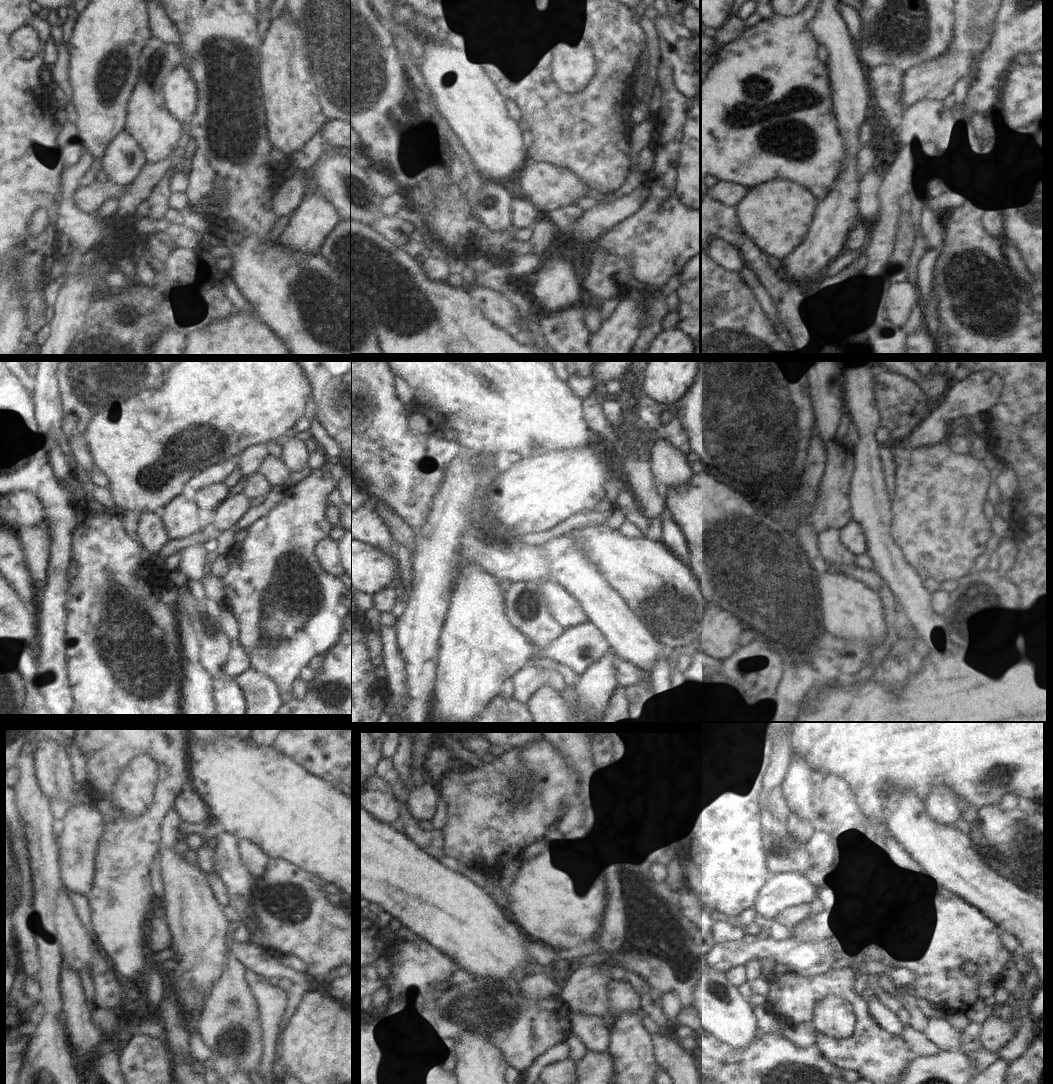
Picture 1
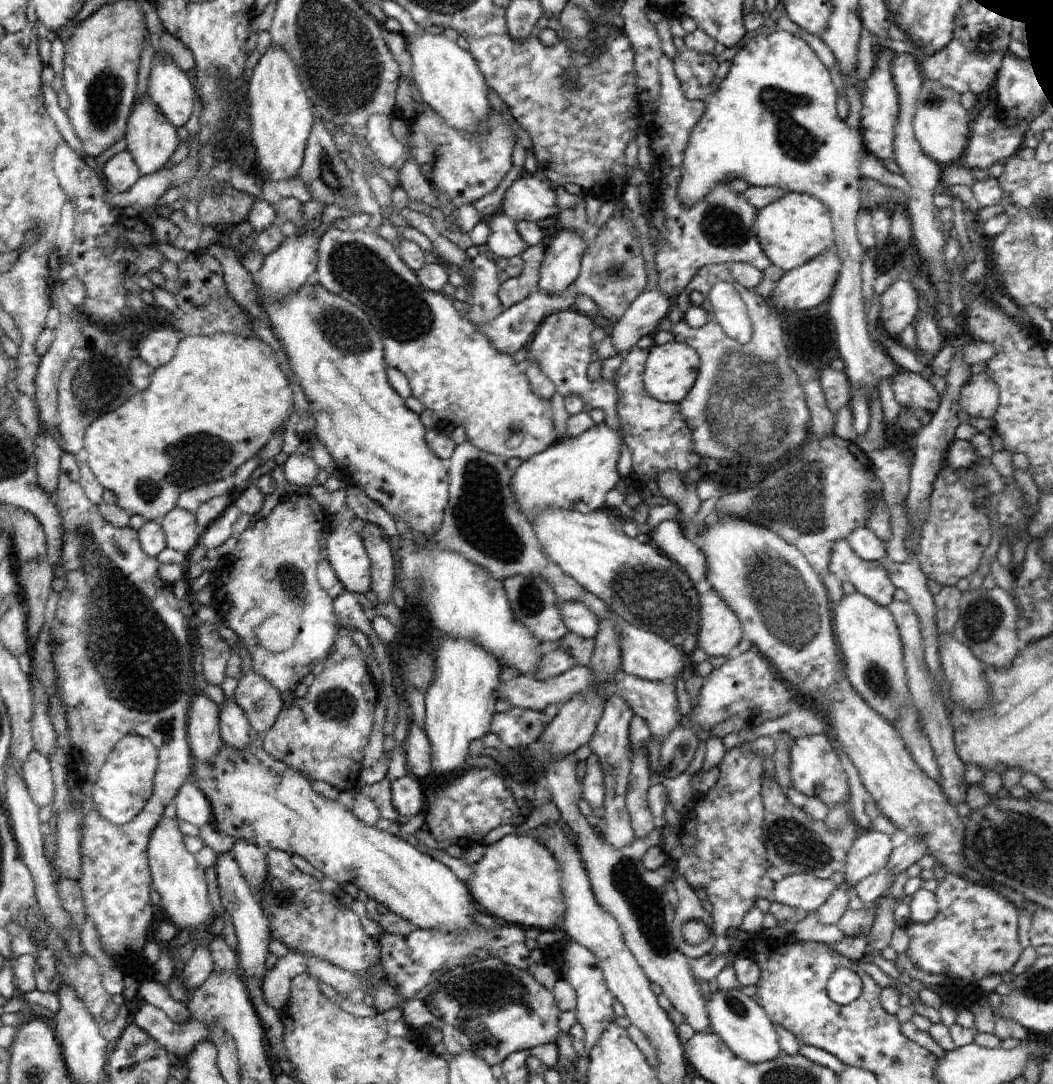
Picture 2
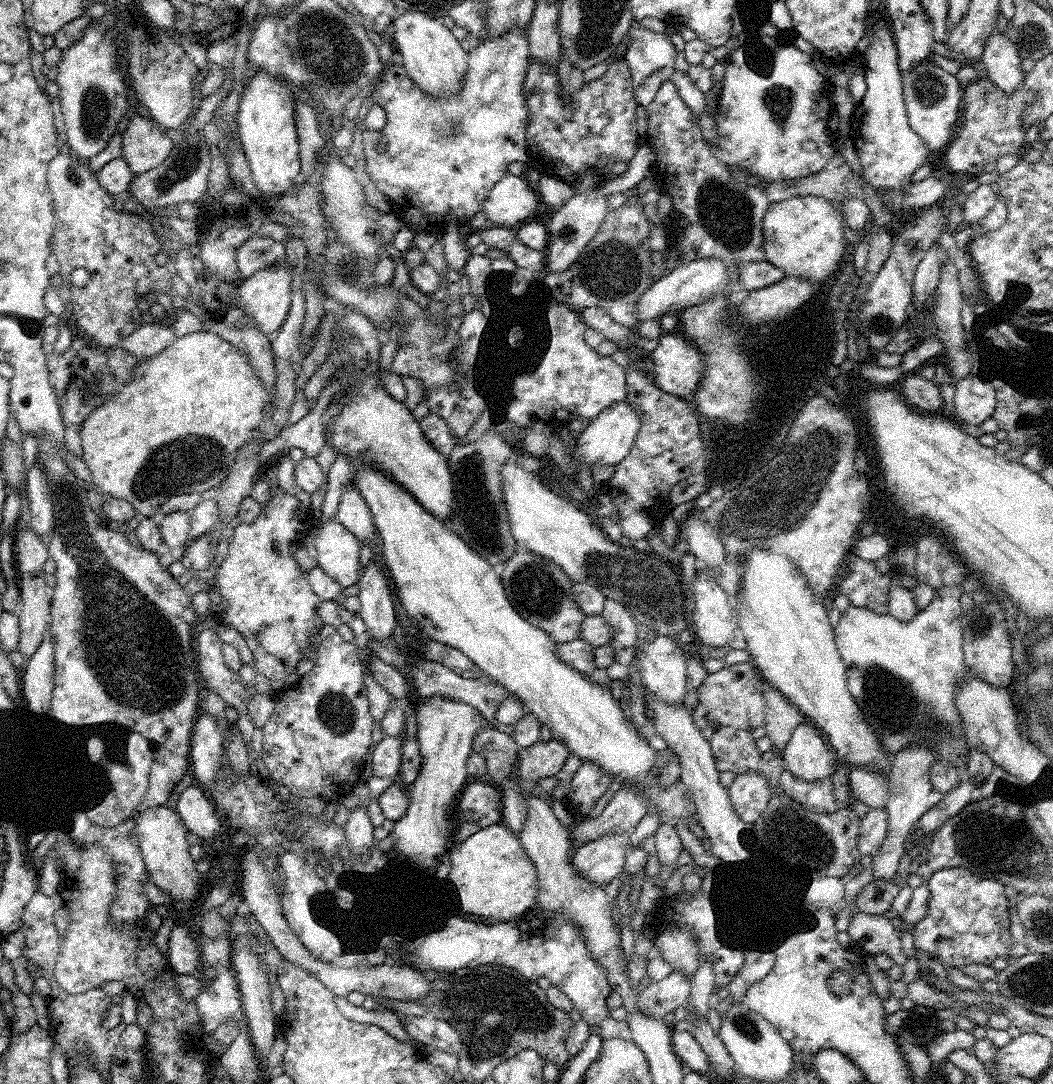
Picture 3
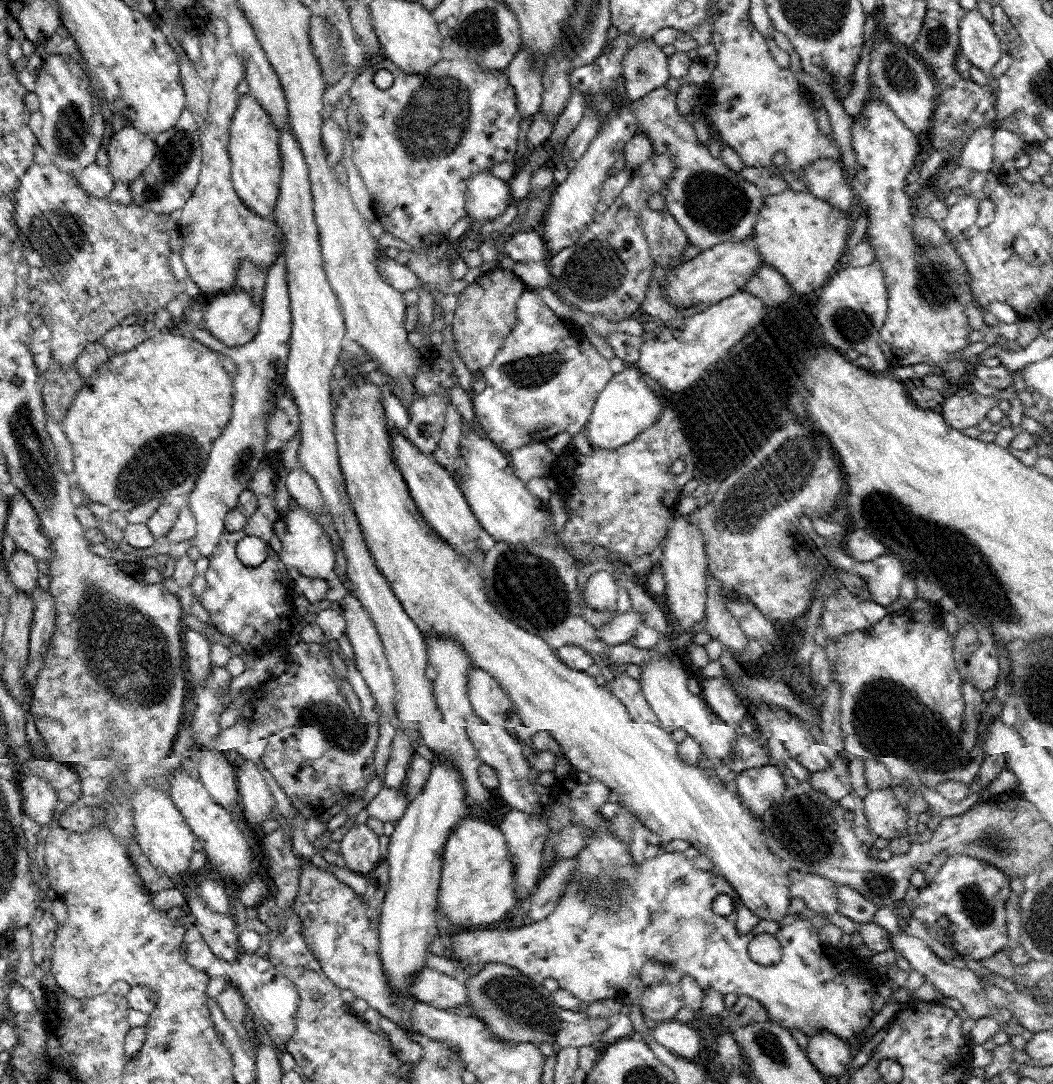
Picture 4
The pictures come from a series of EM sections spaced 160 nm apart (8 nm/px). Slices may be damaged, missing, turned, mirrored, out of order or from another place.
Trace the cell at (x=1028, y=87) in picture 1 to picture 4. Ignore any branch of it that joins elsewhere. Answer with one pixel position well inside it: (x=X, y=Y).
(x=978, y=42)

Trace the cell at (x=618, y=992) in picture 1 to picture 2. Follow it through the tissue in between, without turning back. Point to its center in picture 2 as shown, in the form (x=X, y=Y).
(x=580, y=967)

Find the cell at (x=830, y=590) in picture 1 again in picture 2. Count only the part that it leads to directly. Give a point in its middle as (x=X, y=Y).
(x=871, y=646)

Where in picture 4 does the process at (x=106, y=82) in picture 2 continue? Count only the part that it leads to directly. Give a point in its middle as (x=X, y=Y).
(x=73, y=128)

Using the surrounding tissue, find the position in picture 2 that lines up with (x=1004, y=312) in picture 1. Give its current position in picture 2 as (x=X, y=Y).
(x=1015, y=320)

